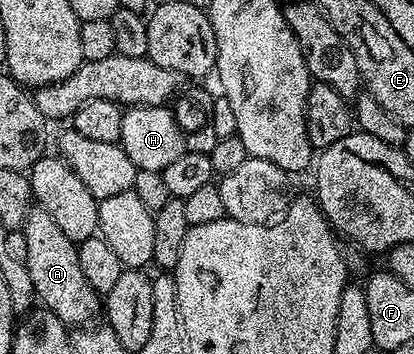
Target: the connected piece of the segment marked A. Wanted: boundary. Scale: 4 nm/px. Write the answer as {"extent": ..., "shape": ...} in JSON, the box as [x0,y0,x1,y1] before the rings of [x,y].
{"extent":[23,208,101,328],"shape":[[[32,208],[27,214],[27,222],[23,225],[23,235],[27,245],[27,271],[33,276],[33,288],[36,299],[46,309],[52,310],[68,328],[78,328],[90,323],[95,313],[100,313],[101,296],[85,280],[81,273],[81,264],[77,261],[78,245],[53,224],[49,212]]]}

